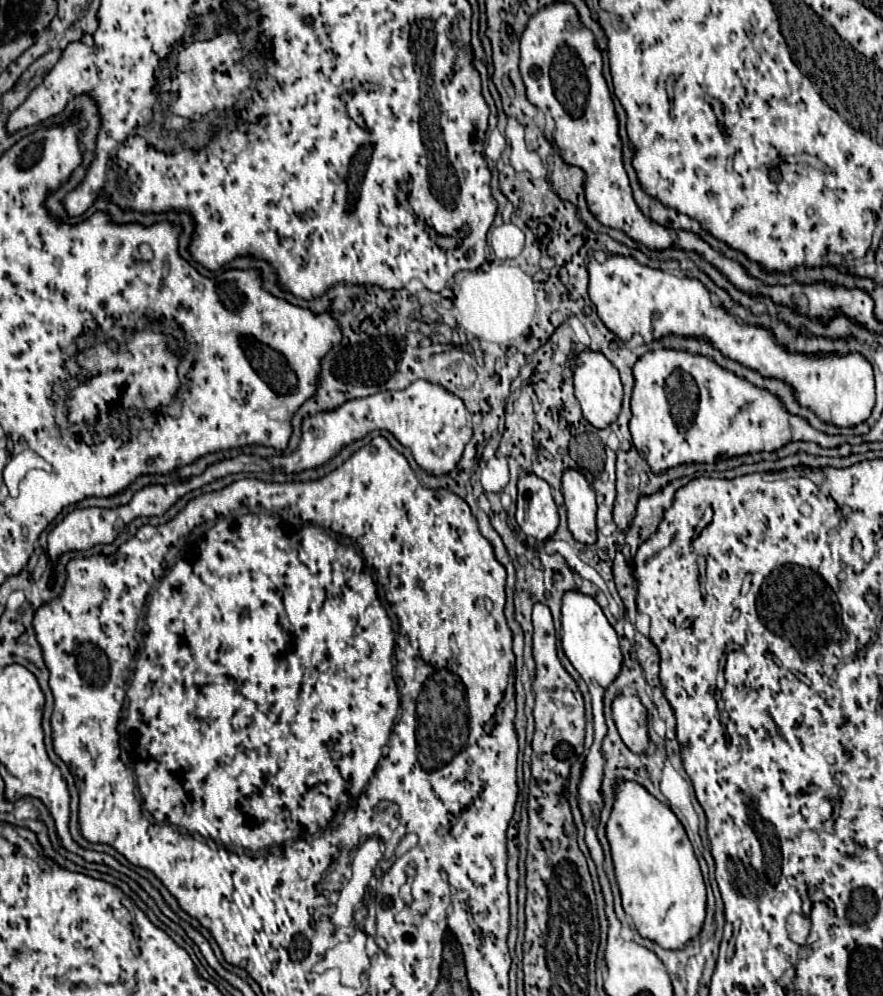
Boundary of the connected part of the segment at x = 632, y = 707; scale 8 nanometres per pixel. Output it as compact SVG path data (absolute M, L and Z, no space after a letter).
M617 696L613 702L613 720L625 746L635 754L645 754L649 746L647 710L639 698Z

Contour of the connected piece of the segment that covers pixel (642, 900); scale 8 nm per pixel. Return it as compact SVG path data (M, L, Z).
M621 782L617 786L615 806L607 824L607 838L611 844L617 884L621 888L623 910L633 918L637 932L643 938L649 938L651 942L667 950L681 950L695 936L699 936L705 922L705 914L707 914L705 882L701 876L699 862L693 854L693 846L685 834L685 828L681 826L677 816L671 812L671 808L661 804L655 796L651 796L639 784Z

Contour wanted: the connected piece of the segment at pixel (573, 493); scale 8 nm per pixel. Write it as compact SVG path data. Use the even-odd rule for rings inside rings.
M567 470L563 474L563 496L567 508L567 522L573 538L581 544L595 544L595 492L579 470Z

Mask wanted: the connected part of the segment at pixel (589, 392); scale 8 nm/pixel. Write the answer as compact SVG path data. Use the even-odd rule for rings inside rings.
M585 350L577 356L581 360L581 366L575 368L575 398L581 404L583 418L595 426L595 428L607 428L611 422L617 420L619 410L621 410L621 400L623 400L623 384L619 380L619 372L601 352Z

